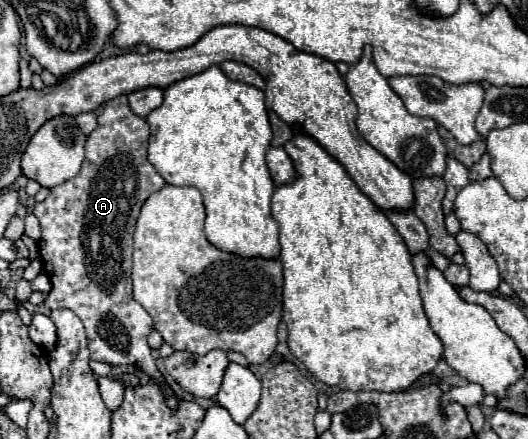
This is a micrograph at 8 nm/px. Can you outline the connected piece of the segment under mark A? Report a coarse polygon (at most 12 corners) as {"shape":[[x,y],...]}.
{"shape":[[108,100],[74,178],[34,206],[52,290],[92,360],[178,398],[134,302],[132,236],[166,182],[150,126]]}

